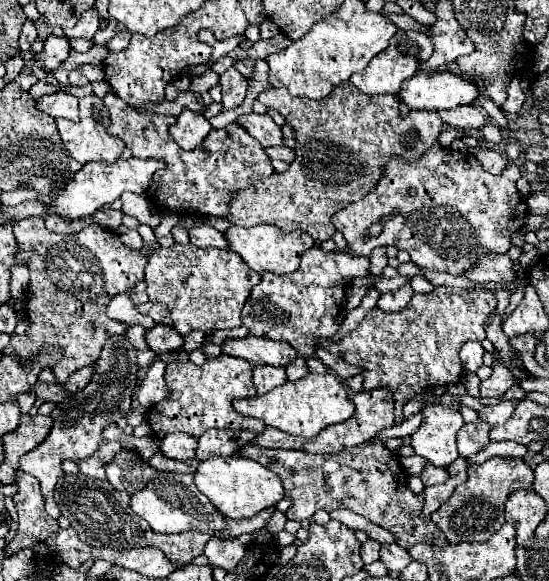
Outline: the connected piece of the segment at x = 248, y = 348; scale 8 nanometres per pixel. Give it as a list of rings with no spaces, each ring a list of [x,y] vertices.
[[[248,335],[244,339],[226,339],[222,343],[222,353],[246,359],[252,365],[274,365],[274,367],[284,367],[294,357],[298,357],[290,343],[262,339],[256,335]]]

